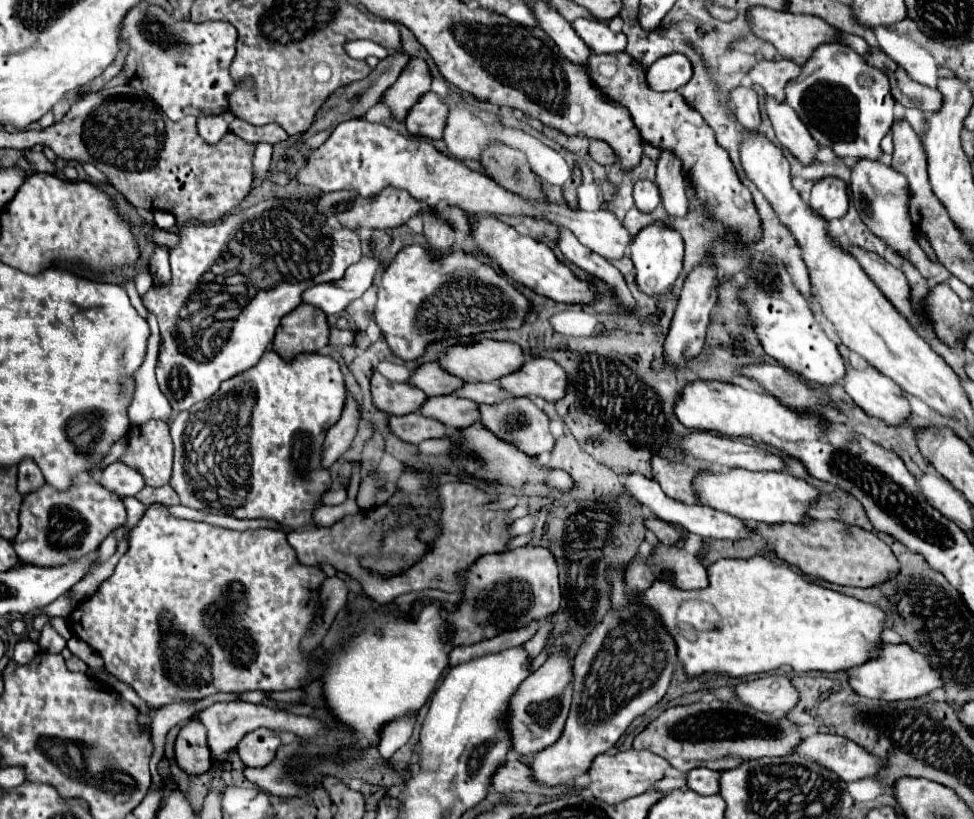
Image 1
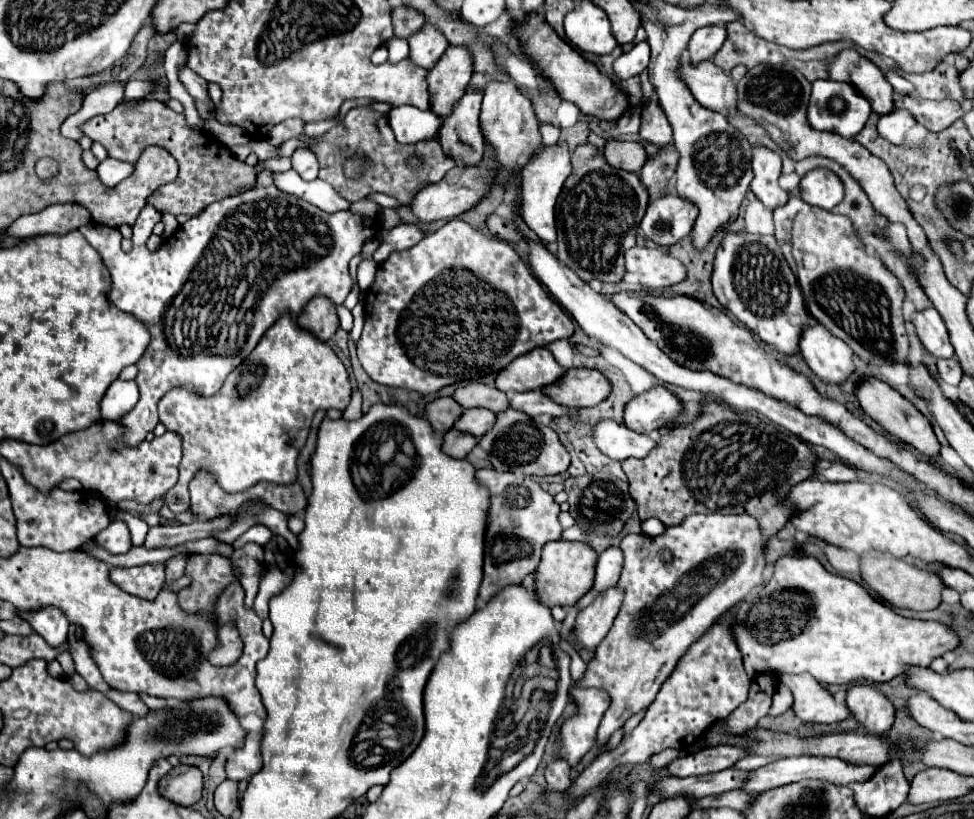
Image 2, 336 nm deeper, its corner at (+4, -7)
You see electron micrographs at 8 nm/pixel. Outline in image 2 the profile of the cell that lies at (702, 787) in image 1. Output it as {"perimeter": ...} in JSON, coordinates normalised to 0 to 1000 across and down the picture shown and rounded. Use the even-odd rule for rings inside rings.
{"perimeter":[[[836,922],[807,924],[807,927],[801,927],[797,932],[791,932],[786,937],[780,937],[780,939],[772,941],[772,949],[768,951],[768,958],[764,958],[764,966],[784,968],[789,963],[797,963],[797,961],[803,961],[803,958],[809,958],[809,956],[817,956],[817,954],[823,954],[823,951],[844,951],[844,954],[850,954],[854,958],[887,956],[891,951],[895,951],[899,941],[901,941],[899,934],[879,934],[879,932],[864,929],[860,924],[836,924]]]}

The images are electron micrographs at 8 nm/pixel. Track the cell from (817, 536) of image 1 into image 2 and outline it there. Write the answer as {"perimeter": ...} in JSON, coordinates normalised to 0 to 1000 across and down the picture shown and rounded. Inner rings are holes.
{"perimeter":[[[903,678],[901,680],[887,680],[883,692],[885,692],[887,712],[893,719],[897,719],[916,741],[928,741],[928,744],[936,744],[936,746],[957,746],[965,739],[965,724],[971,714],[957,697],[951,697],[943,690],[928,685],[928,683],[903,680]]]}

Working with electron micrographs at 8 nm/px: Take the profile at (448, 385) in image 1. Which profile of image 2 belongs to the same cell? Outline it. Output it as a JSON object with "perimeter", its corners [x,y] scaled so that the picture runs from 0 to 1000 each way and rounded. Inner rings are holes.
{"perimeter":[[[485,465],[483,470],[468,475],[466,487],[472,490],[472,495],[476,499],[497,497],[497,499],[503,499],[507,504],[513,504],[513,502],[520,502],[524,497],[524,487],[520,485],[520,480],[515,480],[509,473],[501,473],[497,468],[491,468],[491,465]]]}

